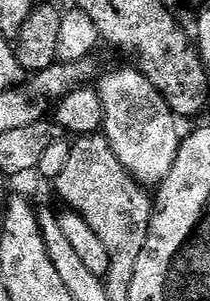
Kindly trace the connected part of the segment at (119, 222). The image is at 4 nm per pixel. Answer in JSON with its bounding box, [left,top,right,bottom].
[56,135,152,262]

